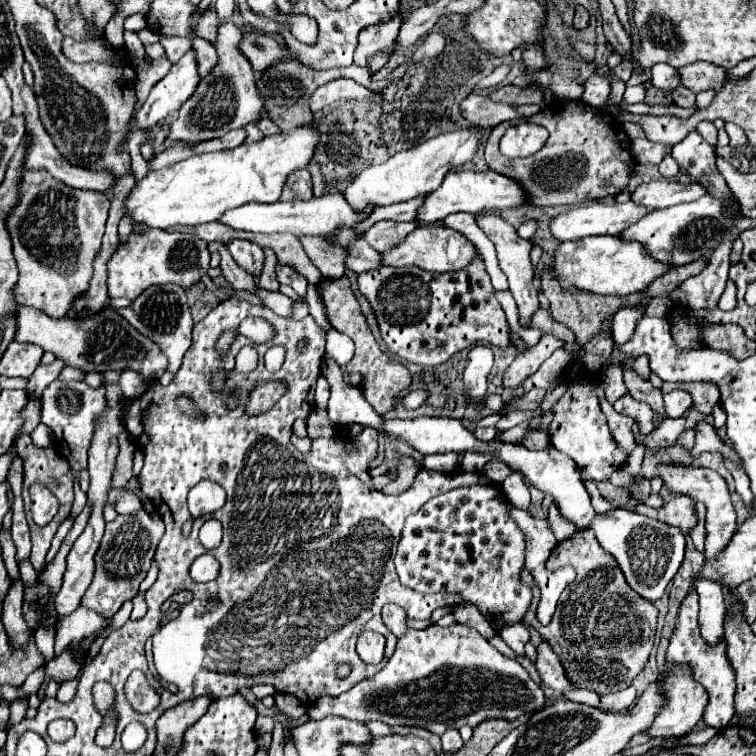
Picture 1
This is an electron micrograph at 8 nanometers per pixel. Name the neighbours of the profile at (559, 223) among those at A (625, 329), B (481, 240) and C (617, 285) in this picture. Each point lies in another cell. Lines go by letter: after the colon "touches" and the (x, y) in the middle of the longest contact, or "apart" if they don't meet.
A: apart
B: apart
C: touches (590, 235)

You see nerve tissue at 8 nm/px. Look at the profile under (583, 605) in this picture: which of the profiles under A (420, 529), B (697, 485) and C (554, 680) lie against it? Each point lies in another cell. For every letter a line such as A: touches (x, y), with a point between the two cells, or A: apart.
A: touches (527, 608)
B: apart
C: touches (561, 661)

